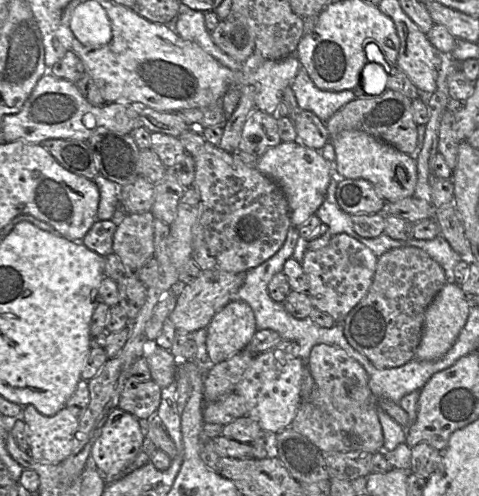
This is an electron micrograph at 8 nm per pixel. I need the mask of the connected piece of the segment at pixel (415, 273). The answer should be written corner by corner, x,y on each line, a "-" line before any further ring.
406,247
385,252
377,259
367,294
342,322
350,346
380,369
408,363
421,341
425,311
446,283
443,268
423,250

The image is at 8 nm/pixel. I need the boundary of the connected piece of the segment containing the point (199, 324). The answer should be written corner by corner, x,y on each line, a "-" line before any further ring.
204,270
191,283
179,286
176,300
169,314
176,330
188,333
206,329
212,318
231,300
244,283
245,273
232,273
221,270

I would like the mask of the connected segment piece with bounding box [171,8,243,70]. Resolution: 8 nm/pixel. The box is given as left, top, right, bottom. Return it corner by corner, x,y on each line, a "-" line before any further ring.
183,8
171,27
181,38
199,45
223,66
231,70
242,70
243,63
236,61
214,44
211,32
205,27
204,15
204,12

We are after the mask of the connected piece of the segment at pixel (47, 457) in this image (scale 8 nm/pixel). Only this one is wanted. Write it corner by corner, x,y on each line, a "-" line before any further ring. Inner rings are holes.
33,405
22,407
22,420
29,429
30,456
45,465
67,459
75,449
79,419
65,407
53,416
41,414

